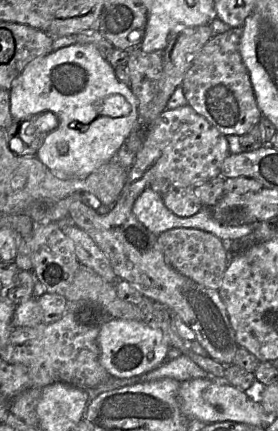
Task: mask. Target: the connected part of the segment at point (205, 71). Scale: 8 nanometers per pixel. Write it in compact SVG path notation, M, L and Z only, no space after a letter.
M230 28L224 33L211 37L192 58L181 84L187 104L225 136L247 134L262 117L255 99L248 70L239 51L239 42L239 29Z

